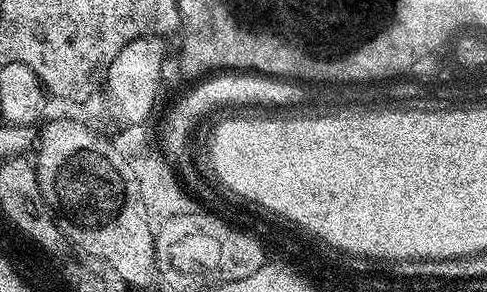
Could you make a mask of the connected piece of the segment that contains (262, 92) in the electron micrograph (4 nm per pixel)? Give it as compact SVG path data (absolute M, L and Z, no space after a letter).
M221 72L202 79L192 86L195 87L179 97L165 114L161 126L161 142L164 150L162 153L192 197L201 204L203 202L204 207L213 210L217 208L215 207L217 194L207 183L202 182L195 166L193 152L189 149L200 122L211 112L227 106L245 106L247 108L253 106L273 106L275 108L295 106L305 98L302 90L304 87L291 80L270 78L269 75L252 72Z

